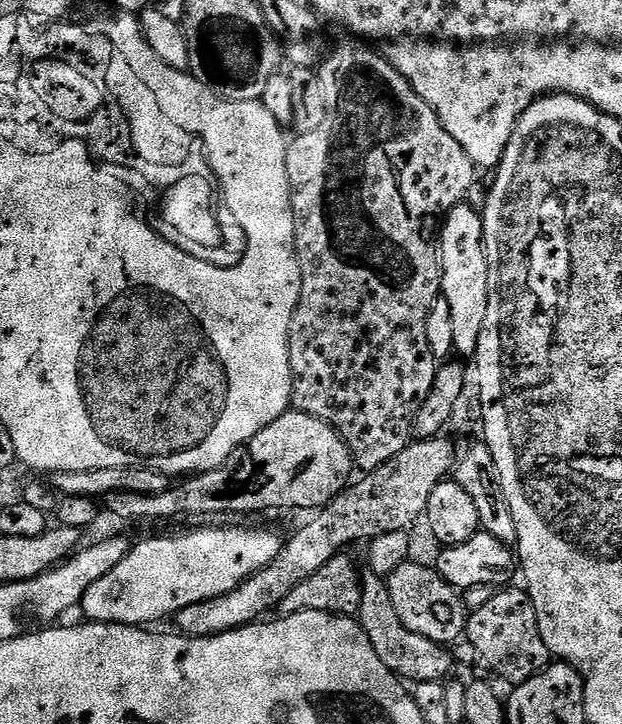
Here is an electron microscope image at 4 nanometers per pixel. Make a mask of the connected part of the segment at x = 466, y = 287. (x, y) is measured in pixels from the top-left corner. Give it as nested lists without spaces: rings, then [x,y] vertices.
[[[461,202],[457,208],[448,211],[438,232],[440,249],[440,286],[446,302],[450,302],[452,329],[454,329],[454,349],[468,358],[475,357],[478,338],[482,335],[482,326],[486,322],[488,305],[488,259],[484,249],[484,222],[479,211],[471,208],[471,203]]]

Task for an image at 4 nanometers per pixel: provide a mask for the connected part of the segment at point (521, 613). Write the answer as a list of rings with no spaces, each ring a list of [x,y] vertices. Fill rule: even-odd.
[[[512,587],[493,591],[490,602],[469,615],[466,640],[472,643],[481,662],[489,664],[502,679],[521,682],[548,667],[550,653],[546,642],[542,642],[542,634],[538,630],[538,614],[527,591],[523,587]]]

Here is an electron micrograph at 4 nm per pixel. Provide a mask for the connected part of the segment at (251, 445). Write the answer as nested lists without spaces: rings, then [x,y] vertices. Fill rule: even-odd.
[[[289,410],[274,418],[246,445],[246,453],[252,459],[252,469],[243,480],[225,466],[189,475],[173,483],[158,494],[136,494],[134,492],[111,492],[106,497],[108,508],[120,520],[170,520],[178,516],[224,516],[227,512],[237,512],[244,516],[247,512],[272,512],[275,508],[325,508],[339,492],[348,487],[352,476],[354,454],[346,441],[322,418],[314,418],[305,412]]]

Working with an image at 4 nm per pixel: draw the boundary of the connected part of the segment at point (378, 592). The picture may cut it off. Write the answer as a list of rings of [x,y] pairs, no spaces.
[[[368,570],[363,573],[362,579],[364,585],[358,623],[382,663],[405,681],[417,680],[420,684],[428,684],[431,680],[447,681],[453,675],[452,656],[448,653],[451,651],[445,645],[435,644],[430,638],[422,638],[422,634],[414,634],[414,630],[406,630],[406,626],[402,626],[402,618],[398,618],[398,610],[394,610],[385,577]]]

